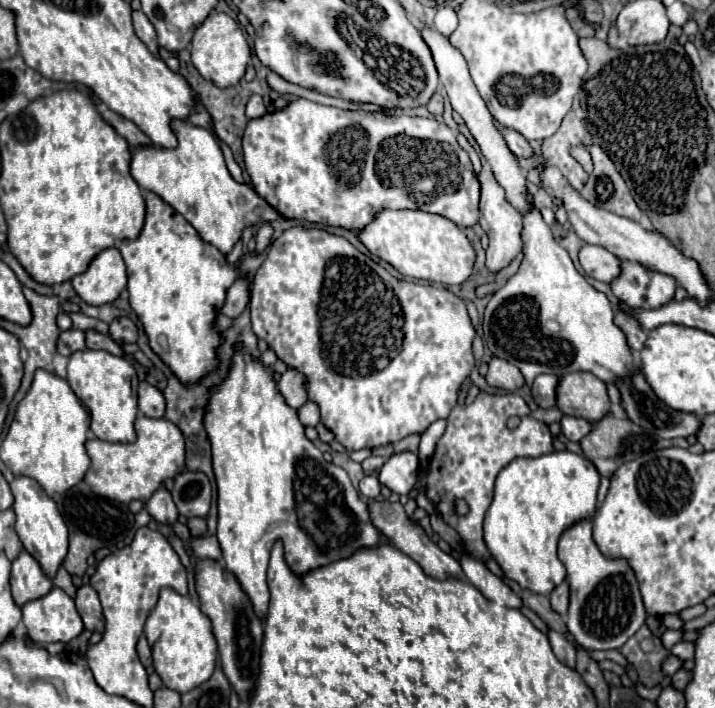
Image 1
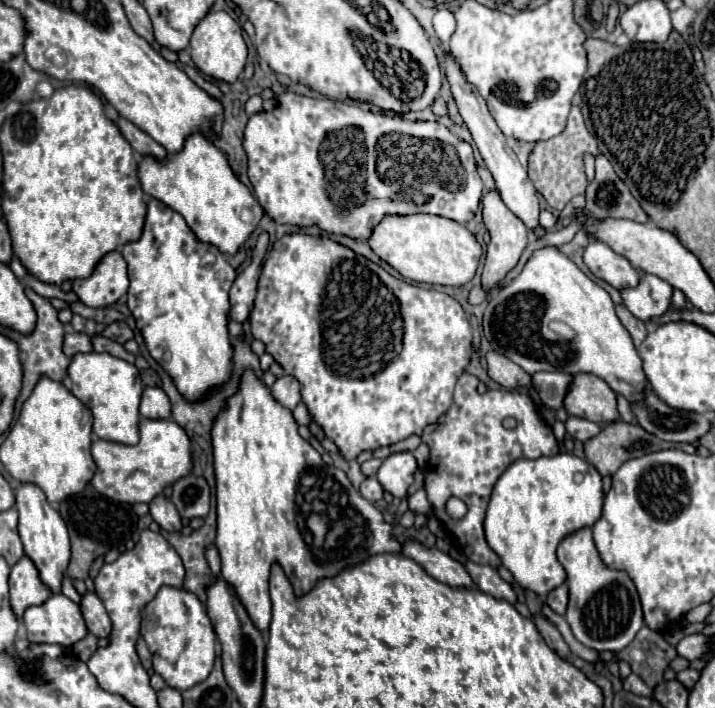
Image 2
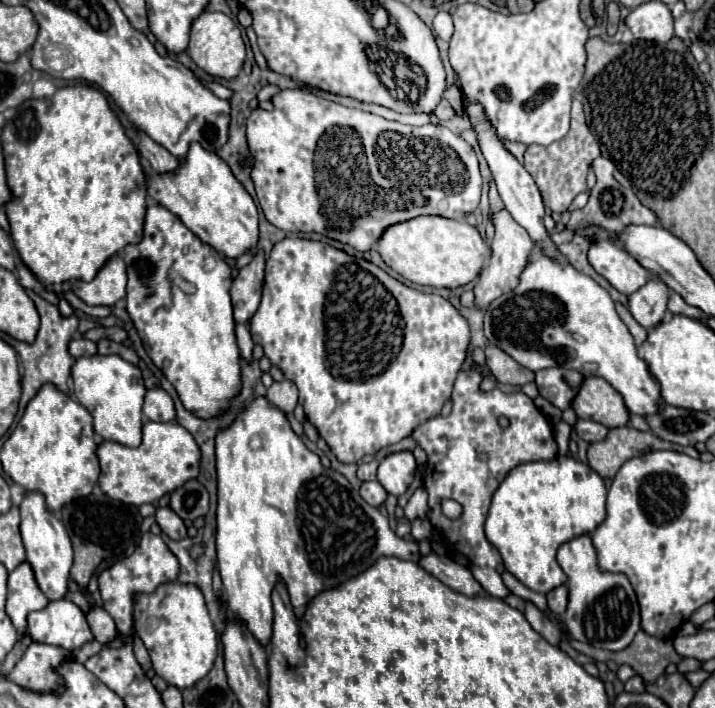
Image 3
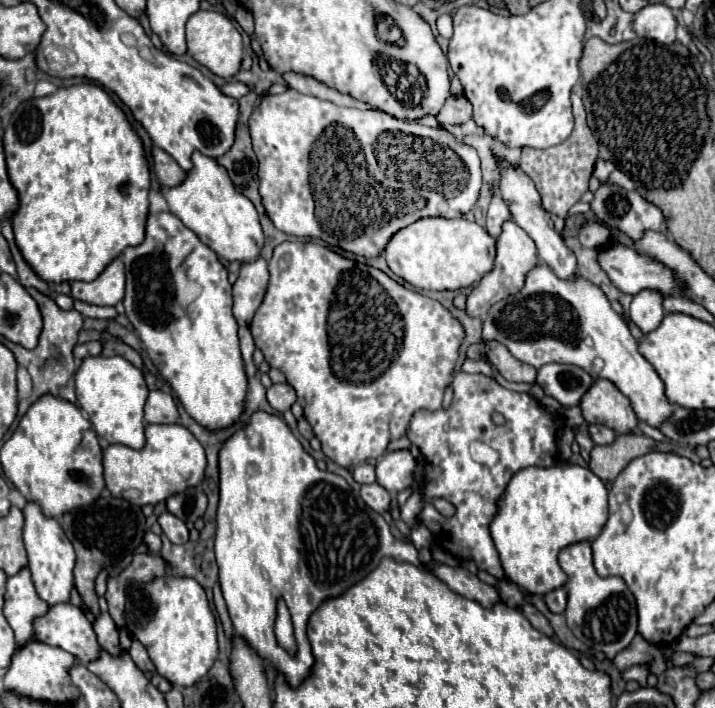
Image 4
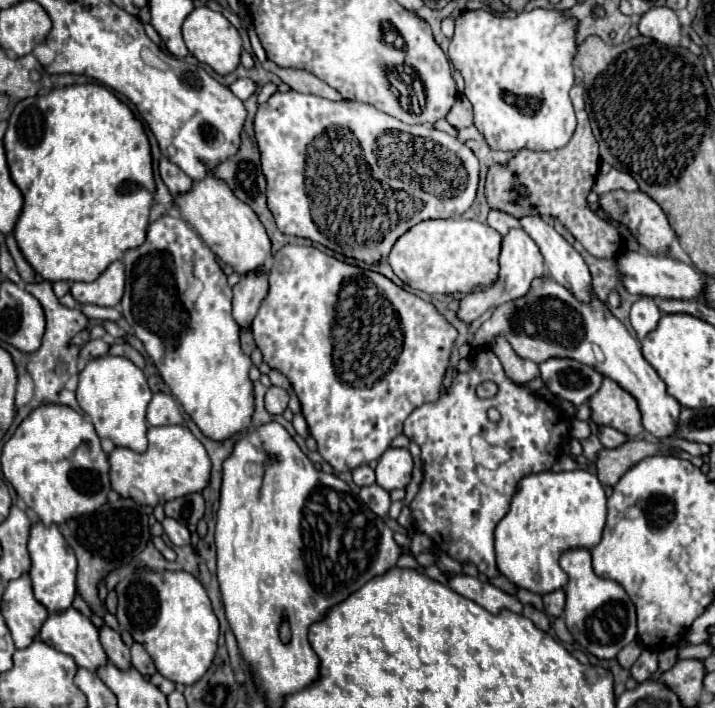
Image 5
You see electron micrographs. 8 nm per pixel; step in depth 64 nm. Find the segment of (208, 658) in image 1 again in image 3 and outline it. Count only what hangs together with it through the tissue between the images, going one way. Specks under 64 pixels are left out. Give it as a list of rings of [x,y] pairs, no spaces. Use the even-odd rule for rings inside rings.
[[[164,582],[150,594],[136,594],[132,616],[134,634],[148,648],[154,672],[168,680],[170,686],[190,688],[210,672],[218,654],[218,642],[204,594],[196,584]]]

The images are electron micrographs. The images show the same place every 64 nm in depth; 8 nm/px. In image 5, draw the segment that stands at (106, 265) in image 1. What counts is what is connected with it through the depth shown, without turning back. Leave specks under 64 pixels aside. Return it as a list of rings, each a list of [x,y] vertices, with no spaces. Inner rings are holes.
[[[112,262],[98,280],[90,284],[76,282],[70,290],[78,304],[96,304],[96,306],[118,306],[124,294],[124,264]]]

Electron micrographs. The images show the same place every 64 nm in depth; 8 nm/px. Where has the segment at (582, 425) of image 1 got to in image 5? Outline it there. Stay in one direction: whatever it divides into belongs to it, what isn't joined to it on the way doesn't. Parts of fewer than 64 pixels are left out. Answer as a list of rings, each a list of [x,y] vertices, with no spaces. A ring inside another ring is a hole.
[[[602,426],[600,432],[598,432],[598,438],[604,444],[604,448],[616,448],[616,446],[622,446],[624,442],[628,442],[626,434],[622,434],[622,432],[618,432],[616,428],[610,428],[610,426]]]

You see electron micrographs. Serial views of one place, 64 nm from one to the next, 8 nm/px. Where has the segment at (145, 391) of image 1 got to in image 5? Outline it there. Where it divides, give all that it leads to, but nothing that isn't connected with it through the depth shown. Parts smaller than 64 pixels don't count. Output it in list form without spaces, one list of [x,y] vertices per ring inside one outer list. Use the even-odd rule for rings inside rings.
[[[158,392],[154,394],[152,402],[148,404],[146,420],[150,426],[164,426],[164,424],[184,424],[184,416],[180,406],[170,394]]]

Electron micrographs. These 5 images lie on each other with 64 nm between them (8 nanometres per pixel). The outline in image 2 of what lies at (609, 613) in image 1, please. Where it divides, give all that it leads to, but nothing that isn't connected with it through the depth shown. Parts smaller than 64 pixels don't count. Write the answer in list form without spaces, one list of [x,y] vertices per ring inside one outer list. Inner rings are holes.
[[[582,528],[570,536],[566,536],[558,546],[558,562],[568,574],[570,602],[564,614],[570,624],[576,640],[594,650],[612,650],[620,652],[636,632],[644,626],[642,608],[636,594],[636,588],[626,572],[608,568],[592,542],[592,530]]]

